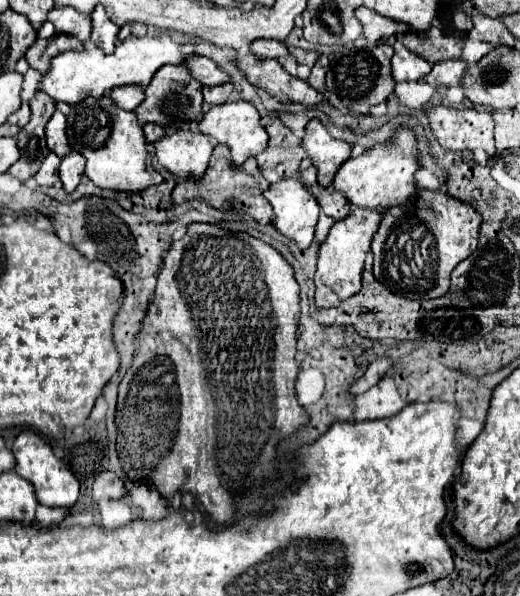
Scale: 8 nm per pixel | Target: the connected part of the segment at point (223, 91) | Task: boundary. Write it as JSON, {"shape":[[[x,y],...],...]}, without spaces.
{"shape":[[[223,84],[223,86],[203,86],[203,98],[207,104],[215,106],[215,104],[223,104],[229,100],[231,92],[233,92],[233,84]]]}

